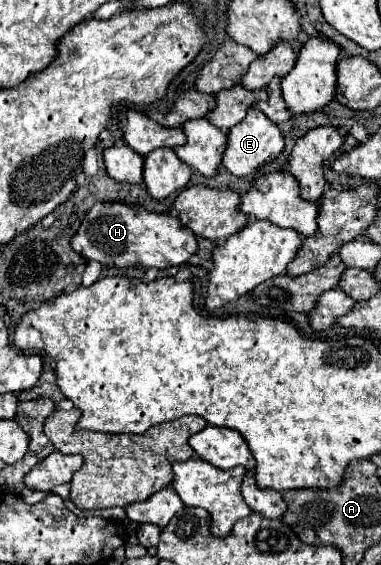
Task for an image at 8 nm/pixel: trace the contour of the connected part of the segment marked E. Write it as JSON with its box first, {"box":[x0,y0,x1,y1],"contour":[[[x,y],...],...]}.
{"box":[222,108,284,176],"contour":[[[248,108],[246,118],[240,124],[232,126],[226,138],[228,138],[228,144],[222,156],[222,166],[234,176],[252,174],[256,168],[260,168],[266,162],[272,162],[284,150],[284,136],[280,128],[274,122],[270,122],[258,108]]]}

